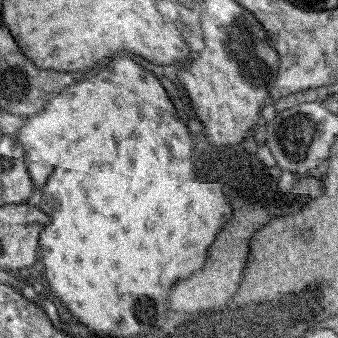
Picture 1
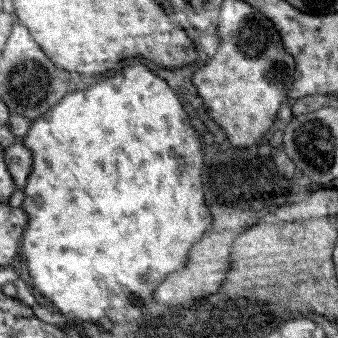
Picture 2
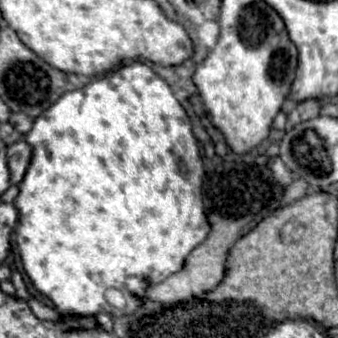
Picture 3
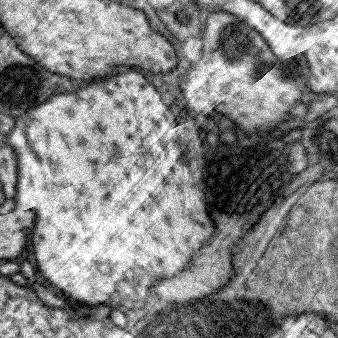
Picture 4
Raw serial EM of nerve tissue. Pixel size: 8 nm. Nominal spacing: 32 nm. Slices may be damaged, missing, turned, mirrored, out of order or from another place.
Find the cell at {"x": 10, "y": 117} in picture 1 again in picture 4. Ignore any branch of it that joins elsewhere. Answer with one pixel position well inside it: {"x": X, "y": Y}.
{"x": 3, "y": 123}

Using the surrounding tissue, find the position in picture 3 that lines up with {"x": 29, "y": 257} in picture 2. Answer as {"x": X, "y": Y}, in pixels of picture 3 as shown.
{"x": 24, "y": 254}

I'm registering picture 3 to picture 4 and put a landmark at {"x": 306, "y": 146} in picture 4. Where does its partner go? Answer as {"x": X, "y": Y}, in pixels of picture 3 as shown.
{"x": 284, "y": 161}

